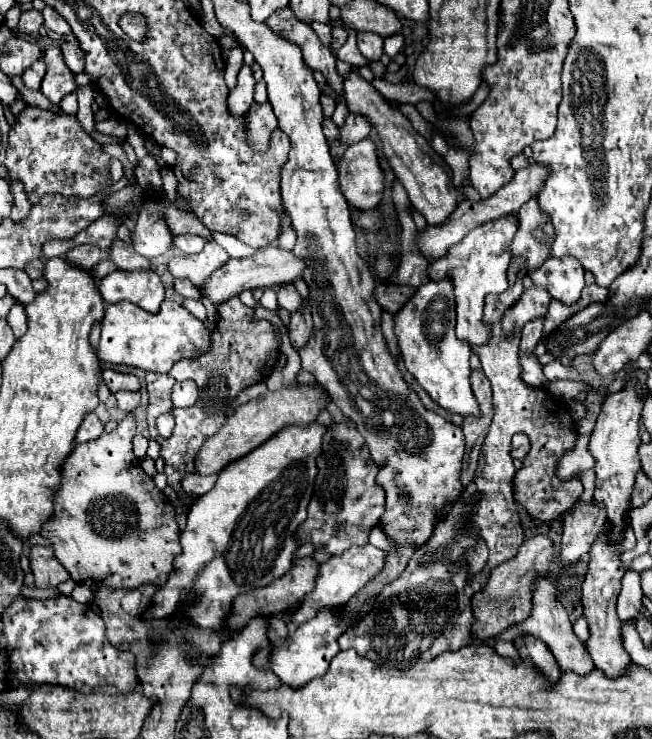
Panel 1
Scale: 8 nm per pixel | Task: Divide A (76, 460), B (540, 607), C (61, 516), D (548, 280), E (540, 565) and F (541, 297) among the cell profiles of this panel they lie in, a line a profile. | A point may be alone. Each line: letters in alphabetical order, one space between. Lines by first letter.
A C
B
D
E
F

